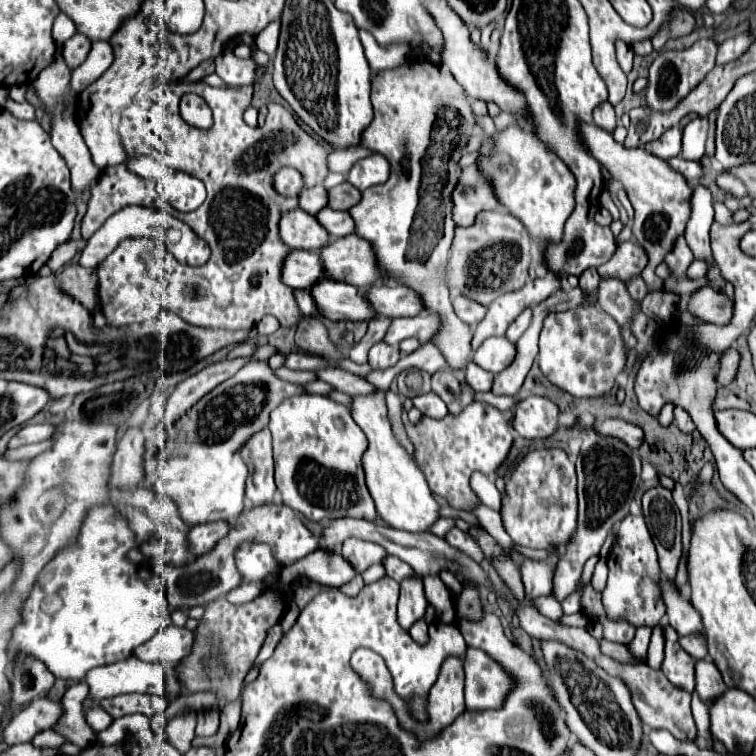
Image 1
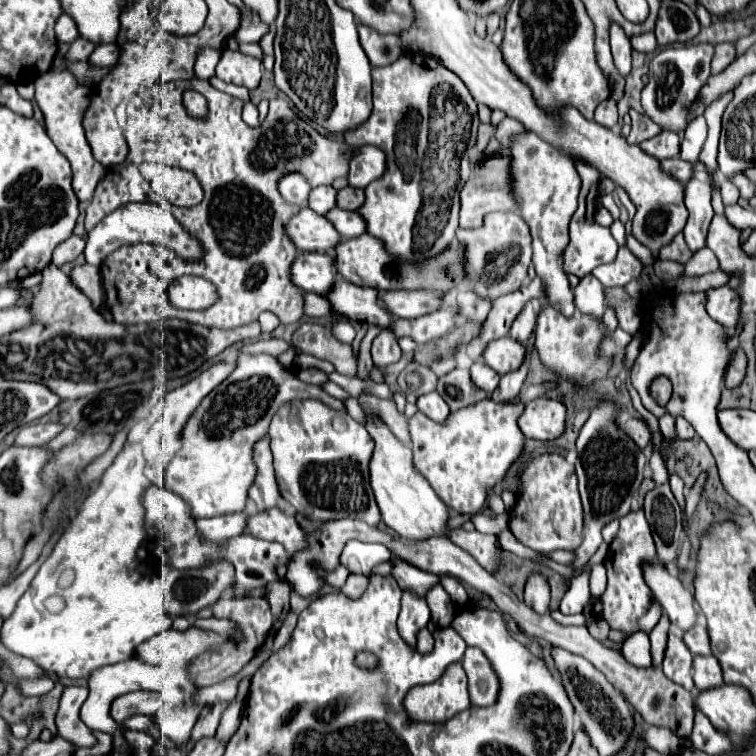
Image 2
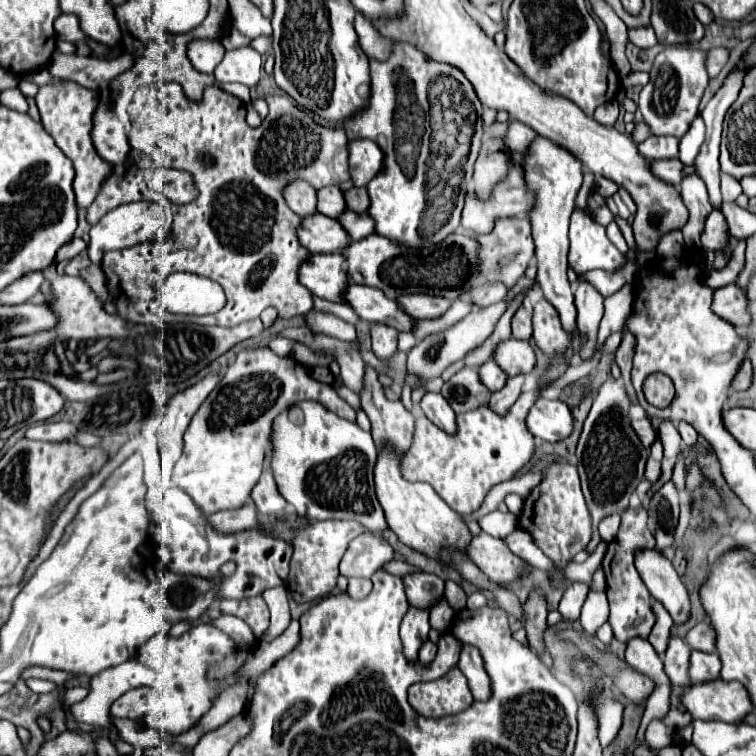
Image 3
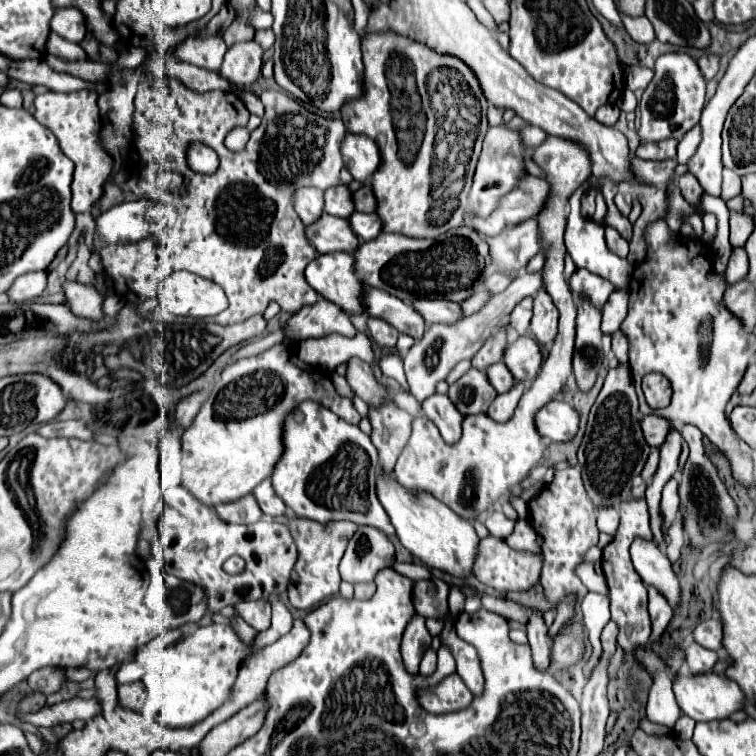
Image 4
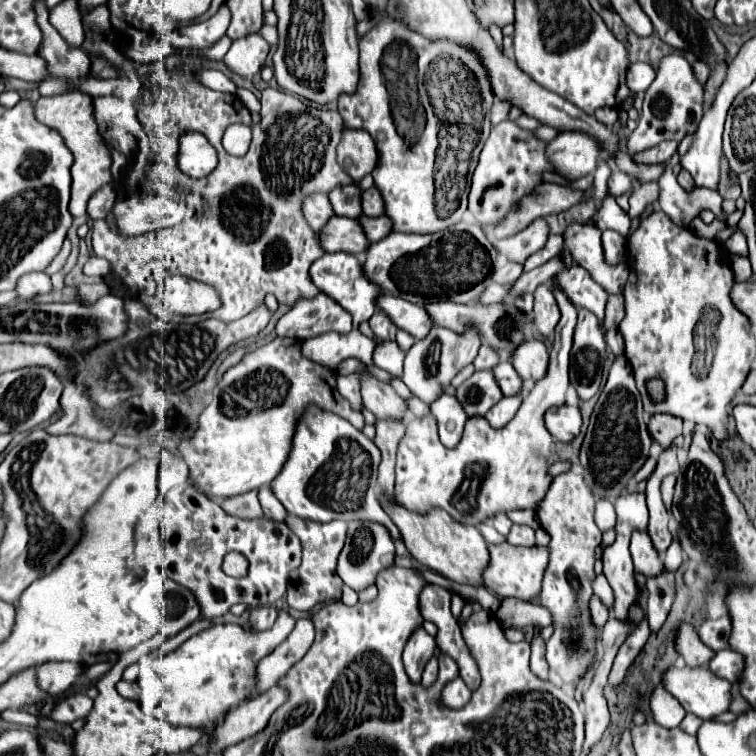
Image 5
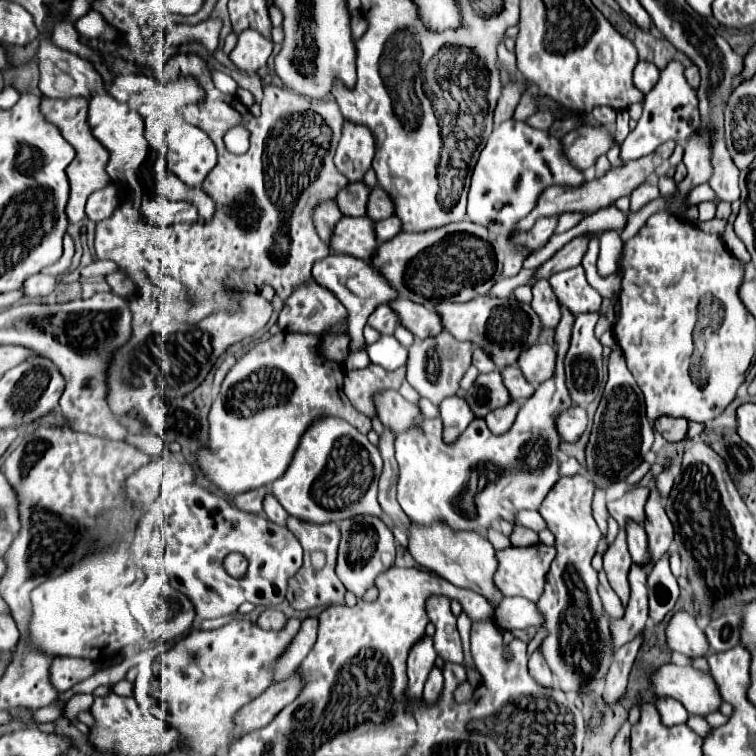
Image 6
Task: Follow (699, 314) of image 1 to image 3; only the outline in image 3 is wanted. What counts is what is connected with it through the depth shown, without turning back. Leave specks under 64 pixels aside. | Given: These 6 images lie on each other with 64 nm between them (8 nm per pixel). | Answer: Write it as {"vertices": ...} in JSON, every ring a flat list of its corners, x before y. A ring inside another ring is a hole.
{"vertices":[[728,284,728,286,714,290,710,308,718,318,730,322,738,330,744,330,750,324,750,316,746,310,748,308,746,292,738,288,736,284]]}

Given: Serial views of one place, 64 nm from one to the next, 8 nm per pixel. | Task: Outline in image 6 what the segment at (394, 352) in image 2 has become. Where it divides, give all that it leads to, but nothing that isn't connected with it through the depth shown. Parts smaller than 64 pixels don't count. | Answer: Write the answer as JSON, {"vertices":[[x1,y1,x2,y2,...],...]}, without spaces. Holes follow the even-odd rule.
{"vertices":[[382,304,378,306,378,310,374,310,374,314,368,318,368,324,378,330,380,334,394,334,396,326,398,326,398,318,394,318,394,312]]}

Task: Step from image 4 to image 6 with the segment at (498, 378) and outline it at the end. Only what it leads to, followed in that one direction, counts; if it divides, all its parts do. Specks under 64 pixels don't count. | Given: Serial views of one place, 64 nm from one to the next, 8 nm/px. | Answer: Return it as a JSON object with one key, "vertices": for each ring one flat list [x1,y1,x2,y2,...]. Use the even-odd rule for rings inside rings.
{"vertices":[[504,366,500,370,500,374,502,374,502,382,504,382,506,390,510,392,510,396,514,400,528,398,534,392,534,388,522,378,522,372,518,370,518,366]]}

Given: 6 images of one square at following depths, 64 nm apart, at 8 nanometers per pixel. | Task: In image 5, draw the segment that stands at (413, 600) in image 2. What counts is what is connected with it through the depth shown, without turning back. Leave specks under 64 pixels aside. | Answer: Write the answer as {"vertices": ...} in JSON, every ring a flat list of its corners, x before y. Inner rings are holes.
{"vertices":[[422,626,416,628,412,632,412,636,408,638,408,642,404,646,402,660,404,660,406,674,410,676,412,682,420,682,422,670,424,670,424,662,426,662,426,658,432,658,434,648,436,648,434,638]]}

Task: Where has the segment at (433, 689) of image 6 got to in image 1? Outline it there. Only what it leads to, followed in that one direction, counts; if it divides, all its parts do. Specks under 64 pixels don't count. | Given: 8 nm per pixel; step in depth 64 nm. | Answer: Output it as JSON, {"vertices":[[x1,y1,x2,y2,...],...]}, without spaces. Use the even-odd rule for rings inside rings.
{"vertices":[[420,618,418,622,412,624,412,628,410,628,408,632,410,632,410,636,412,636,414,640,418,640,420,644,424,644,426,638,428,638,428,624,426,624,426,620]]}

